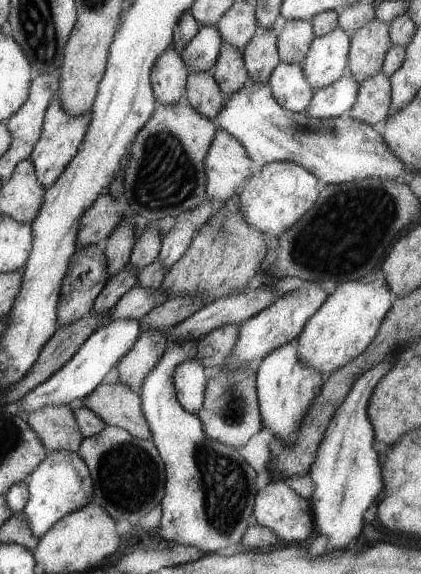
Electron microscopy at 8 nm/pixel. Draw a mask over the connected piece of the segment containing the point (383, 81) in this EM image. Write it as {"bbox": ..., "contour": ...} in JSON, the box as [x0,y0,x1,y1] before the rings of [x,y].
{"bbox":[348,72,392,125],"contour":[[[382,72],[359,85],[356,101],[348,115],[368,125],[385,122],[389,117],[392,88],[390,78]]]}

